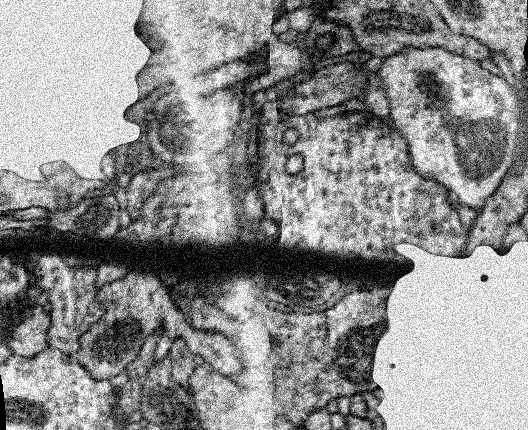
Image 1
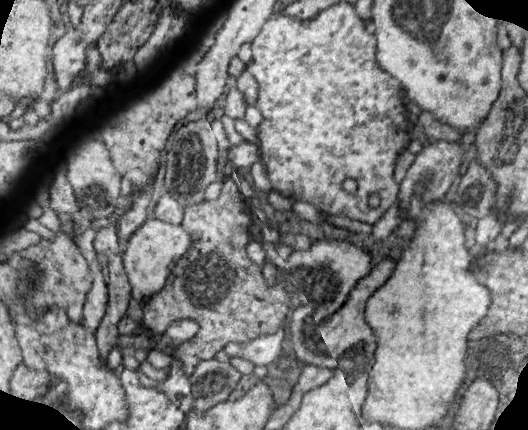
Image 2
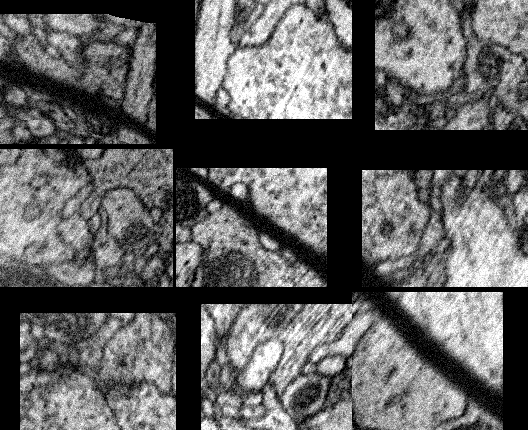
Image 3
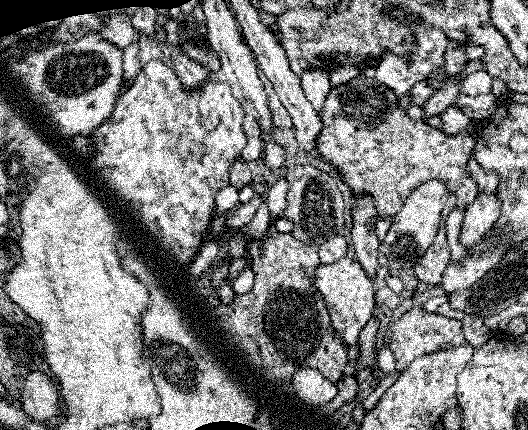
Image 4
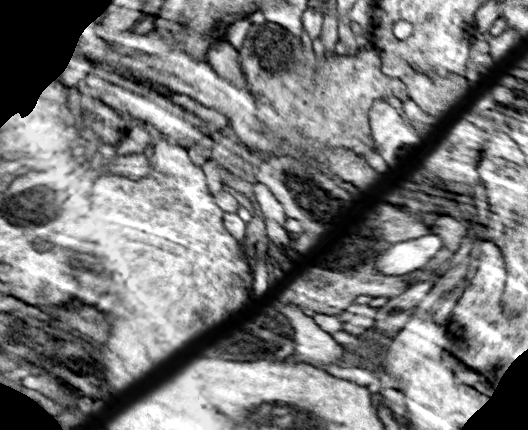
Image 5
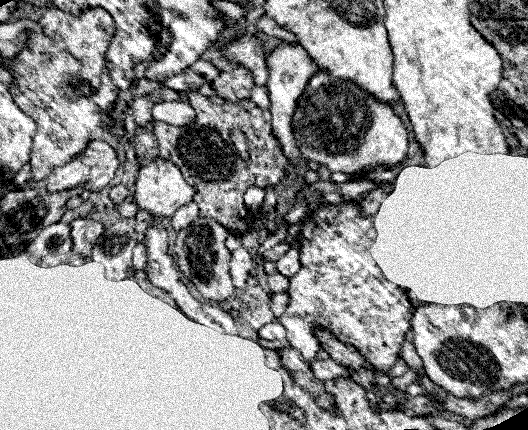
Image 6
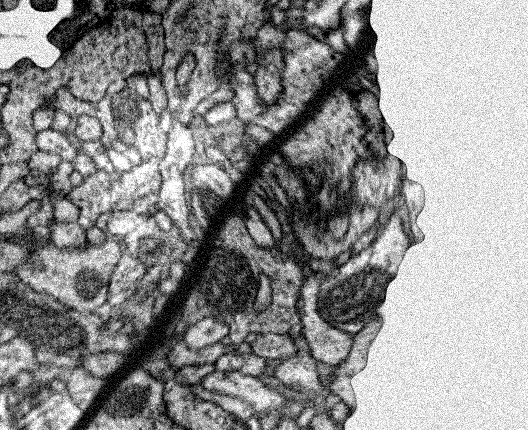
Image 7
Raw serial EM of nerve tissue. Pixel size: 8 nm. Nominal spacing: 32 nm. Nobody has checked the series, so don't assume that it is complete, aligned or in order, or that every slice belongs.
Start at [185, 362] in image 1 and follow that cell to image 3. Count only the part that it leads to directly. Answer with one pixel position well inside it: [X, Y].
[76, 274]

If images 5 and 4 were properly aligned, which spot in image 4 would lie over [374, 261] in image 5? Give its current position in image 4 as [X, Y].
[299, 370]

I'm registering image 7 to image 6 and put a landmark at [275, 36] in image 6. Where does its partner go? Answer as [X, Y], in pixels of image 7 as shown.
[329, 368]

